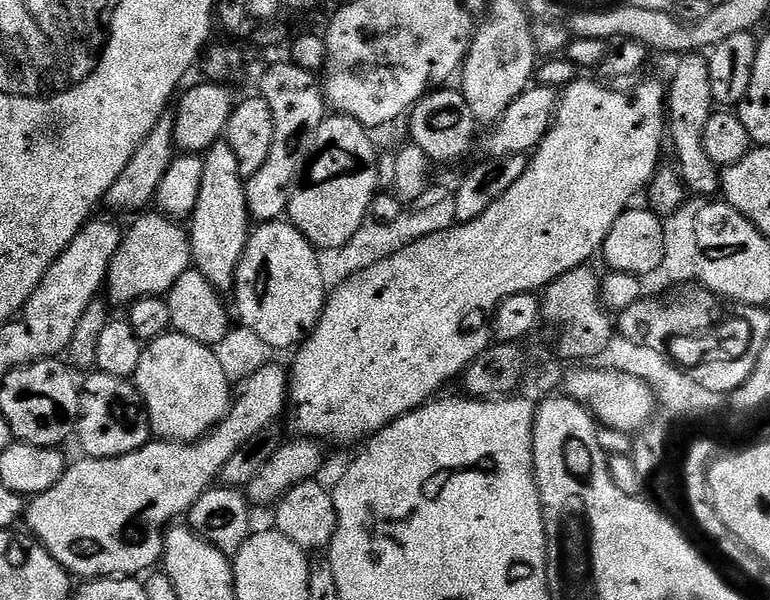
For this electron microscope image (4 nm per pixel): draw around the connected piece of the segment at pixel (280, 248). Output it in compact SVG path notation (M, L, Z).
M269 220L251 229L248 245L236 267L234 312L240 315L239 323L249 328L273 348L295 349L316 329L326 299L326 283L319 269L317 249L291 222Z

